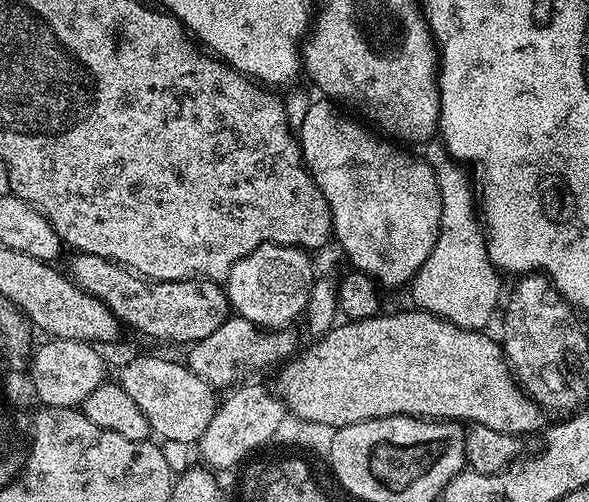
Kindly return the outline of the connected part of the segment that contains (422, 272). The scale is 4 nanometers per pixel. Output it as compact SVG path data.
M443 150L430 156L430 163L442 198L442 222L440 236L434 242L434 250L430 250L430 258L422 262L411 282L412 300L416 303L413 305L421 312L440 316L459 328L484 330L496 307L501 307L502 276L488 256L486 237L474 207L474 184L469 173Z

